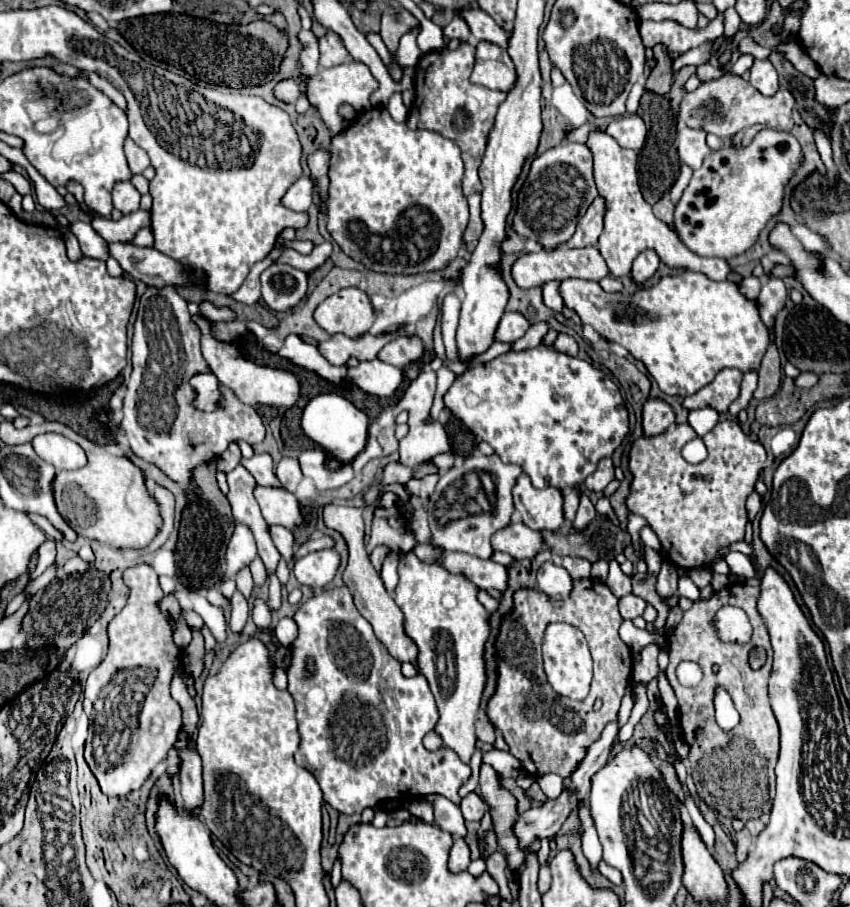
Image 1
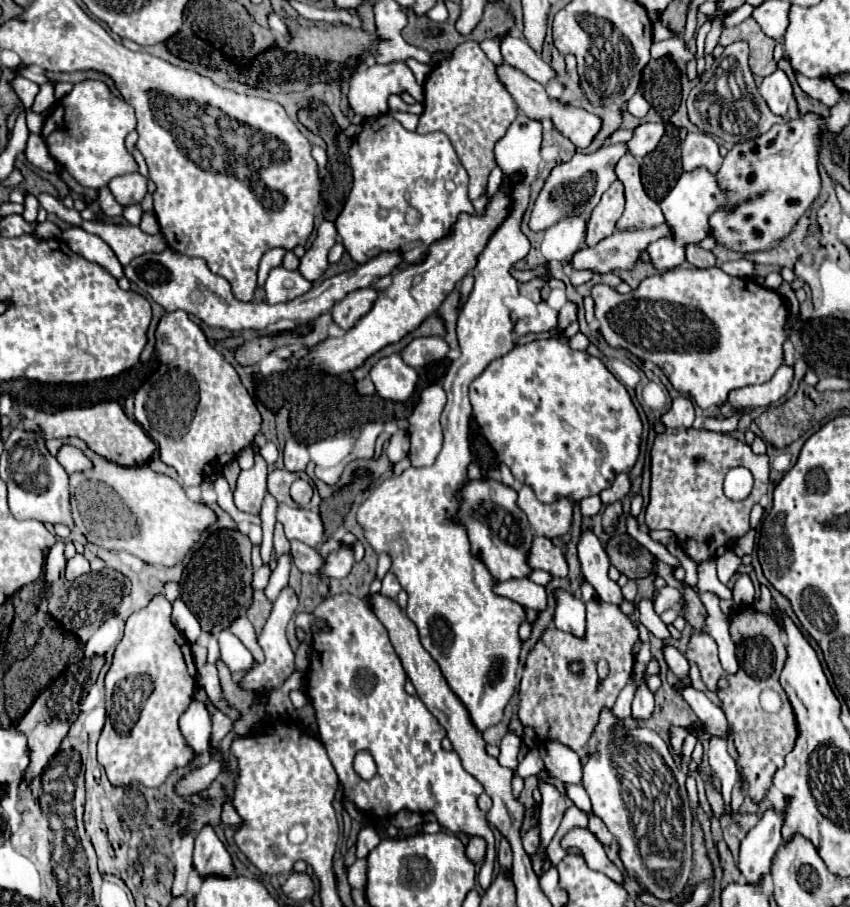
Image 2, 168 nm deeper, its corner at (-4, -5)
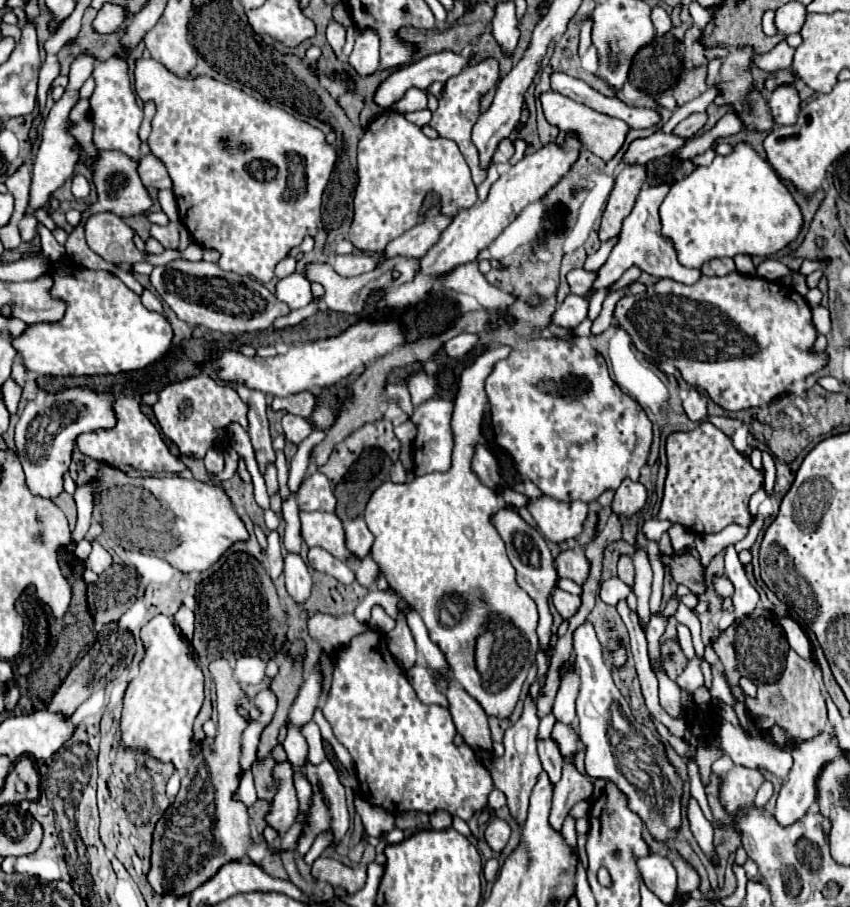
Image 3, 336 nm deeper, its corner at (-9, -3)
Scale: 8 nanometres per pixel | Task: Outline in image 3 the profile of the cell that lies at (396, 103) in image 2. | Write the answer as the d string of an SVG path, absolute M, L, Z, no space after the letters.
M429 109L413 111L413 113L407 113L405 119L411 121L411 123L415 123L415 125L419 125L419 127L423 127L423 125L427 125L427 123L431 121L431 111L429 111Z

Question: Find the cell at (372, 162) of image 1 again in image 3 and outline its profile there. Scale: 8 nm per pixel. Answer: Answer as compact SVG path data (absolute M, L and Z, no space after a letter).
M385 111L367 125L359 141L357 175L355 217L349 239L365 253L383 251L389 241L417 225L423 219L421 203L427 193L437 193L441 197L445 215L467 209L477 201L471 171L457 143L443 137L425 137L421 127L409 123L397 111Z

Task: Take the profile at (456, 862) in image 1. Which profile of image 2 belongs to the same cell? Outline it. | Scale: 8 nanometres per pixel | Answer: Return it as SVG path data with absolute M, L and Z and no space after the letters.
M472 837L466 845L466 859L472 863L480 863L486 855L486 841L480 837Z

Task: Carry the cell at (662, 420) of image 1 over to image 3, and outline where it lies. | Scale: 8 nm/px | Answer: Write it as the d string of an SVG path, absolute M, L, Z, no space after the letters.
M689 389L689 395L683 401L683 409L691 421L703 421L707 417L707 397L697 389Z

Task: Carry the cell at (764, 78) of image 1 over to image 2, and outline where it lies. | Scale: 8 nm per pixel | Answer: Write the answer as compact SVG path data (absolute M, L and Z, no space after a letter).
M776 69L772 75L764 77L762 85L758 87L760 95L776 115L788 113L788 103L792 99L792 85L782 69Z

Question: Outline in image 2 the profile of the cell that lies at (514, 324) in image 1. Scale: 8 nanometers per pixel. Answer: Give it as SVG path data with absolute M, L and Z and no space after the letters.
M542 301L538 303L538 313L534 317L524 317L514 323L514 333L522 337L528 333L552 331L556 327L556 317L558 317L558 311L554 311L546 301Z

